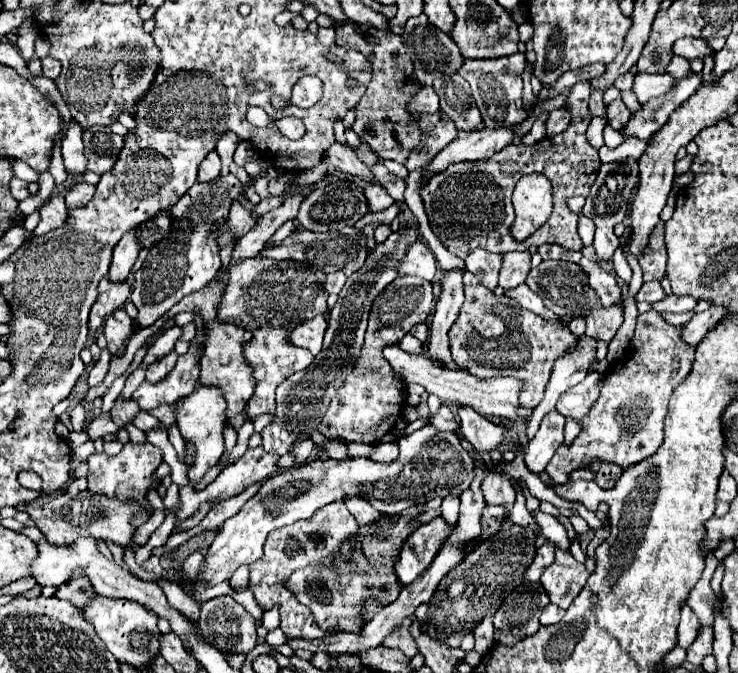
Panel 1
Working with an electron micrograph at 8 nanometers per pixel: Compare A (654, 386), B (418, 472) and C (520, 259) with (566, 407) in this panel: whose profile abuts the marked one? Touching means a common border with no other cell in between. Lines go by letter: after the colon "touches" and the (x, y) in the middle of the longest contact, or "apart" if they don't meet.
A: touches (595, 399)
B: apart
C: apart

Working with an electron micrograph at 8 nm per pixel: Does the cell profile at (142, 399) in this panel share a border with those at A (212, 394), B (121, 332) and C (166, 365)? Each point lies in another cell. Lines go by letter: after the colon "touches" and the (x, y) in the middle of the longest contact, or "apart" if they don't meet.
A: touches (184, 396)
B: apart
C: touches (165, 377)

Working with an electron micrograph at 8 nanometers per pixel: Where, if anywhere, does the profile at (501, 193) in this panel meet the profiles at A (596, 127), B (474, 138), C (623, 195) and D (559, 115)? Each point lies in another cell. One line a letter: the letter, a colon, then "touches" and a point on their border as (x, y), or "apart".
A: touches (586, 136)
B: touches (468, 160)
C: touches (594, 180)
D: touches (567, 125)

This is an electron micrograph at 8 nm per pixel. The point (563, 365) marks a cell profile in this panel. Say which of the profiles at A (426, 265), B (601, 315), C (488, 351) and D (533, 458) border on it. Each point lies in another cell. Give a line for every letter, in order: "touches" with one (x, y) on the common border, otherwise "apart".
A: apart
B: touches (590, 336)
C: touches (548, 380)
D: touches (541, 423)

